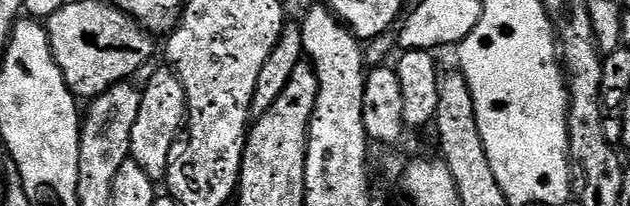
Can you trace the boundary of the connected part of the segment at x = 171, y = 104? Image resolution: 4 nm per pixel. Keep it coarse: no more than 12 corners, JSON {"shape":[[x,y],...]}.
{"shape":[[159,68],[145,83],[130,158],[167,177],[188,122],[182,81]]}

